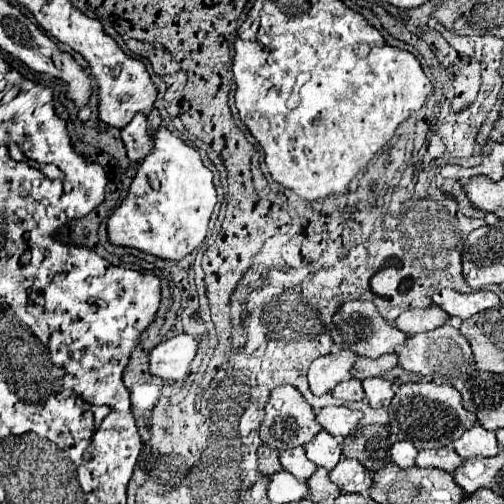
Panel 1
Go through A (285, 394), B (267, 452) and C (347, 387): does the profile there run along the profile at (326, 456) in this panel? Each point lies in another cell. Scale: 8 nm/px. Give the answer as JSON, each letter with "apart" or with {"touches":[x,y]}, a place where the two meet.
{"A":{"touches":[313,437]},"B":"apart","C":"apart"}

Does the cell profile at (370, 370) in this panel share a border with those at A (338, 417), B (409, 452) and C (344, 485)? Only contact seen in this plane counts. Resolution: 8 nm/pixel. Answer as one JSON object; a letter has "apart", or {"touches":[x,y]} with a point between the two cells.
{"A":"apart","B":"apart","C":"apart"}

